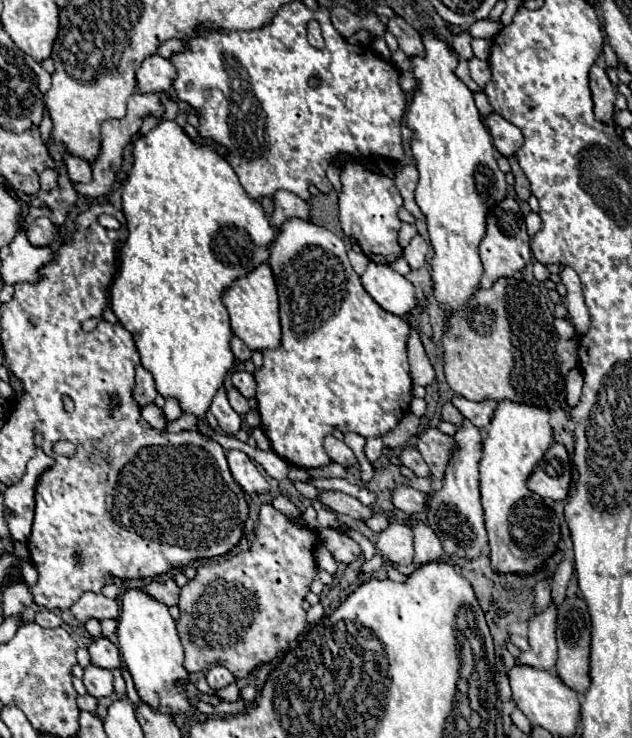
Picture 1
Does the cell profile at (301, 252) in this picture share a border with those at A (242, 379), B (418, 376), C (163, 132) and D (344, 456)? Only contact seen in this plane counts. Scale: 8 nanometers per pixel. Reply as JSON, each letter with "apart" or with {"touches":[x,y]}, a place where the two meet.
{"A":{"touches":[255,385]},"B":{"touches":[407,357]},"C":{"touches":[269,246]},"D":{"touches":[323,447]}}

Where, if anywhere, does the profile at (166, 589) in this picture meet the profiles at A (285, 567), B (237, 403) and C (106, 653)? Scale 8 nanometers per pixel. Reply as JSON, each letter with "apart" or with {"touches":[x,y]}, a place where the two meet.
{"A":{"touches":[179,597]},"B":"apart","C":"apart"}

